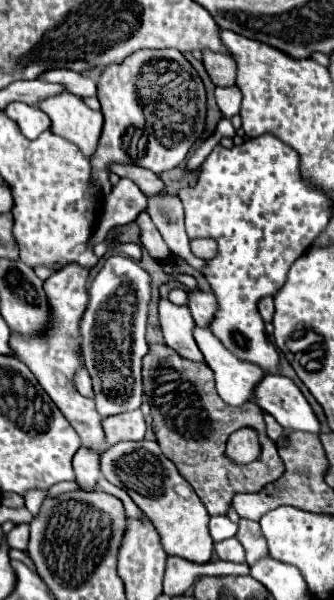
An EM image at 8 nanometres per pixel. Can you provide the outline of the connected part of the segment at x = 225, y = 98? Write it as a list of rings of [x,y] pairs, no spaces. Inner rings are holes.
[[[232,86],[232,88],[216,88],[214,96],[216,96],[216,104],[220,108],[222,118],[232,118],[234,114],[240,112],[242,94],[238,92],[236,86]]]

